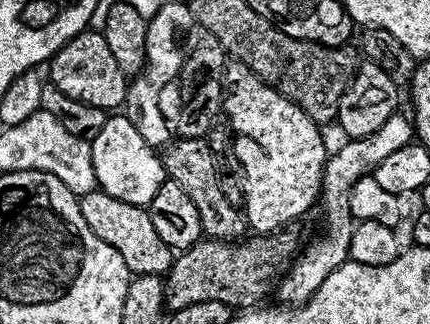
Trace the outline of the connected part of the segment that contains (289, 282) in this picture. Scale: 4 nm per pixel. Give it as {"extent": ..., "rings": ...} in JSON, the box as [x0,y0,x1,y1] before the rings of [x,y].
{"extent":[277,115,413,303],"rings":[[[396,115],[386,121],[377,131],[373,131],[373,135],[365,135],[354,139],[344,140],[344,145],[339,150],[332,152],[327,159],[327,165],[323,169],[323,191],[321,194],[321,209],[323,205],[323,221],[327,224],[327,233],[320,235],[316,241],[313,239],[306,242],[305,248],[298,254],[297,260],[278,278],[277,291],[279,287],[280,302],[283,303],[302,303],[307,301],[317,291],[317,287],[321,287],[321,283],[325,283],[325,279],[337,267],[341,267],[343,262],[348,260],[351,251],[351,230],[353,228],[353,218],[349,211],[349,190],[353,187],[353,183],[361,178],[366,177],[381,163],[381,159],[393,155],[393,151],[397,151],[401,147],[412,144],[413,141],[413,121],[410,116],[402,117]]]}

